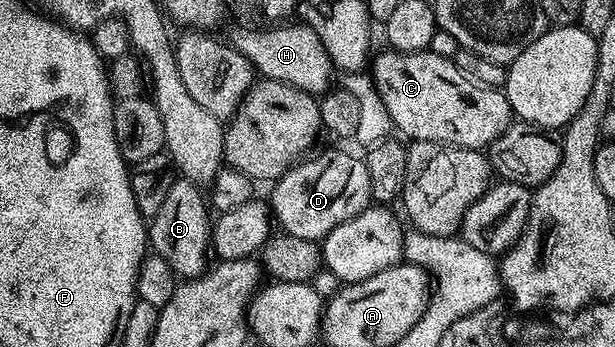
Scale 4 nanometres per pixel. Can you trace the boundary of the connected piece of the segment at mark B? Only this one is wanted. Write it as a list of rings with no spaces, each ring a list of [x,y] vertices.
[[[179,177],[172,182],[169,193],[165,193],[165,202],[161,205],[161,210],[157,212],[154,219],[150,220],[149,223],[149,243],[150,246],[154,249],[154,252],[158,255],[165,257],[165,261],[169,261],[169,265],[173,270],[175,270],[176,276],[179,277],[194,277],[196,275],[202,275],[205,268],[208,266],[207,263],[207,251],[209,255],[209,248],[211,247],[211,229],[213,226],[212,216],[207,216],[207,211],[209,212],[209,203],[205,198],[204,192],[203,195],[201,192],[200,184],[196,183],[193,179],[186,179],[184,177]]]

